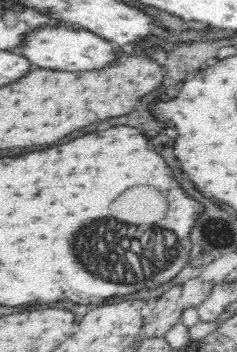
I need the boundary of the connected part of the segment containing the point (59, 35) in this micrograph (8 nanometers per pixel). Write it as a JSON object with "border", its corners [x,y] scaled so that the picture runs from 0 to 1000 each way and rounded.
{"border":[[[190,74],[156,77],[143,88],[110,97],[93,128],[72,136],[148,193],[215,193],[228,202],[363,202],[430,196],[489,162],[489,131],[460,114],[443,114],[371,85],[342,80]]]}

